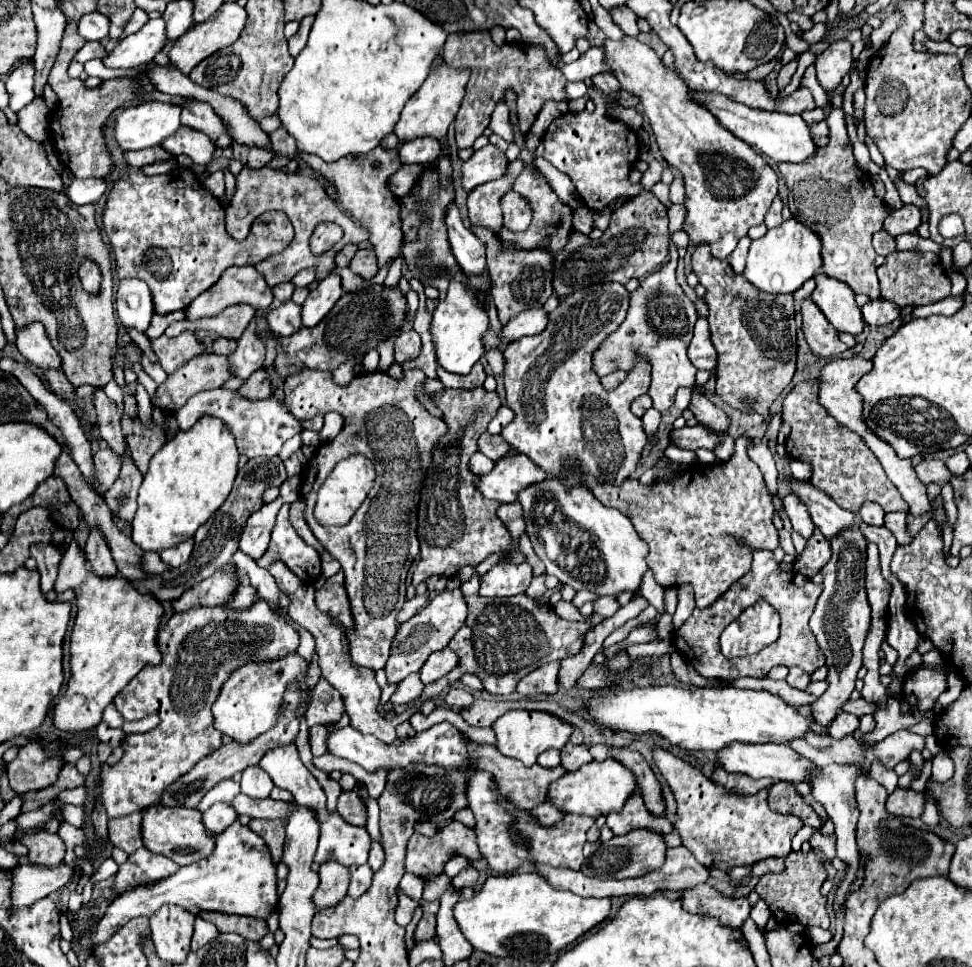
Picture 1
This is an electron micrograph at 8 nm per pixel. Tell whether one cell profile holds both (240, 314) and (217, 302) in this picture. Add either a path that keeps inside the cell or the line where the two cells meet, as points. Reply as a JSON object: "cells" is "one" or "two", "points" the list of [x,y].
{"cells":"two","points":[[185,320],[199,321],[208,317],[215,317],[217,314],[222,313],[224,309],[241,304],[251,305],[256,310]]}

